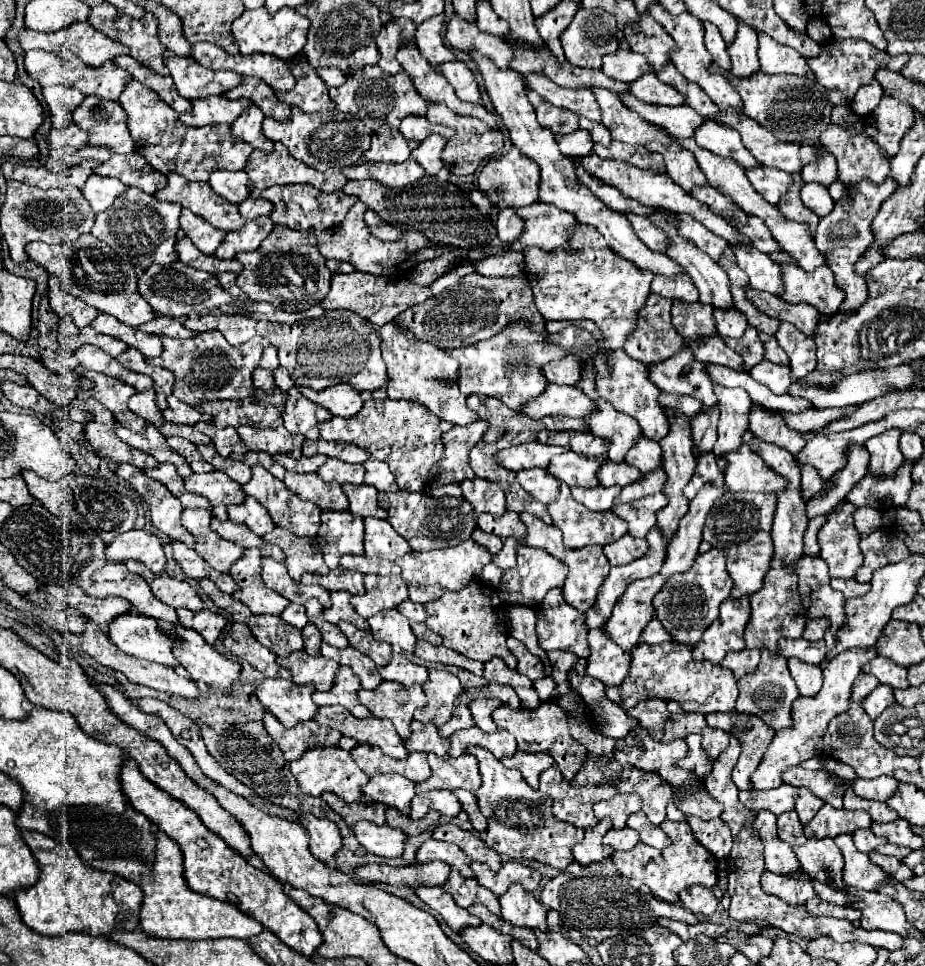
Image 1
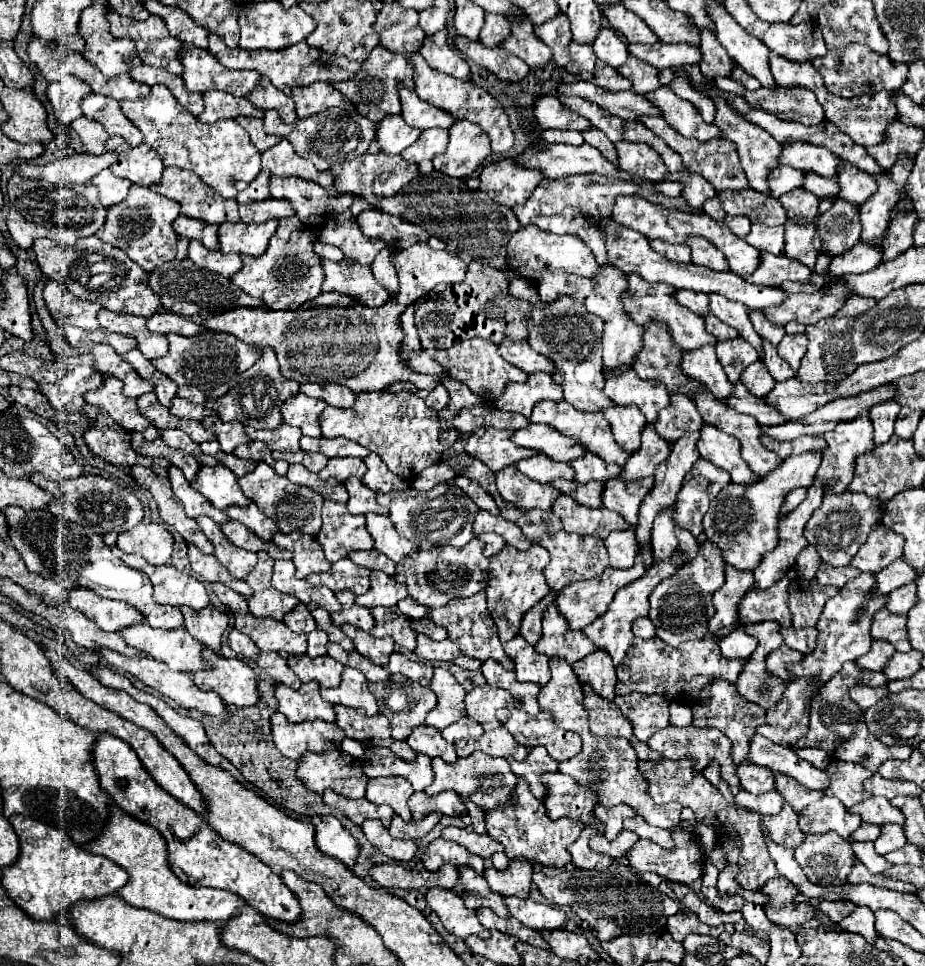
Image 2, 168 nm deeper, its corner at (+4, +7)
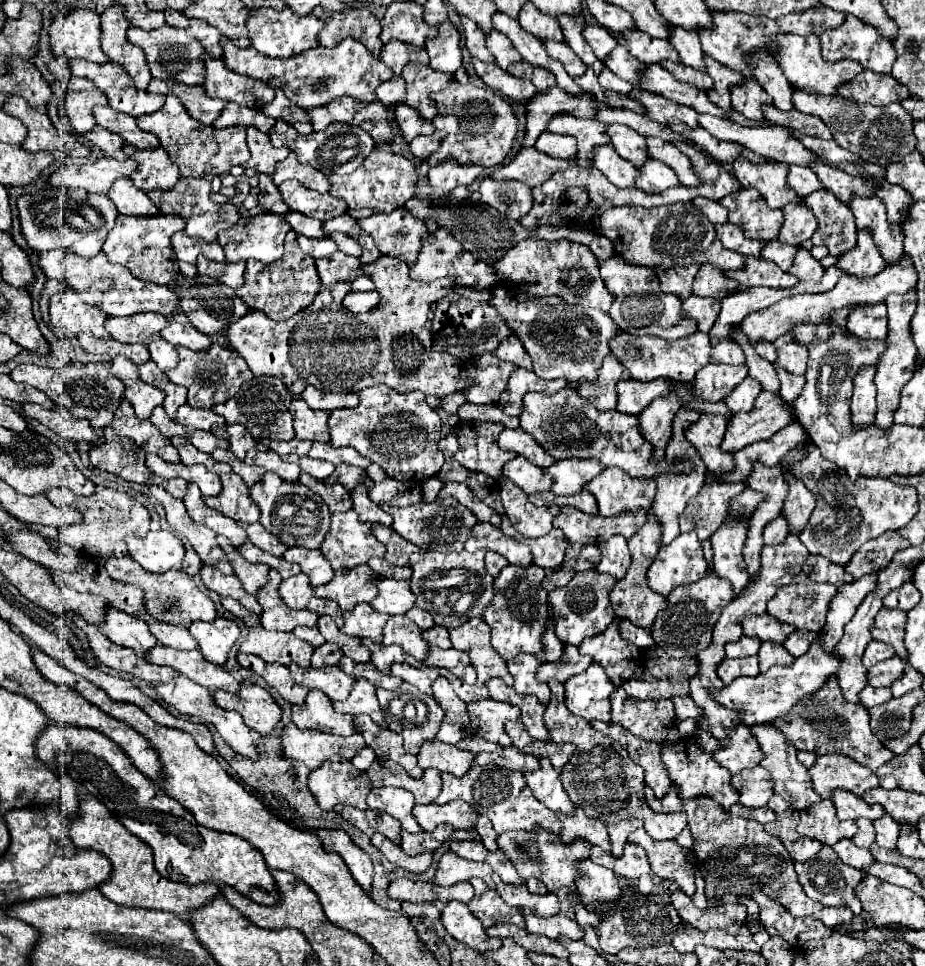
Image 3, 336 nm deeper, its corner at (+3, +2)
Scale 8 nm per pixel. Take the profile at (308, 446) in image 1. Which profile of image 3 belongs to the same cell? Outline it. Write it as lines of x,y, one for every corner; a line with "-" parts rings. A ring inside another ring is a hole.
313,442
313,448
309,452
311,458
319,458
319,460
327,460
331,464
351,464
351,466
359,466
359,468
367,468
371,462
367,462
367,458
363,458
357,450
351,448
335,448
331,444
319,444

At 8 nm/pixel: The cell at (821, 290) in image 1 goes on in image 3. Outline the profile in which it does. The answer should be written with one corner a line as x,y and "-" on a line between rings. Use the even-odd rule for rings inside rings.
745,258
745,266
741,270
725,272
727,278
737,280
743,288
749,286
769,286
769,288
791,288
797,278
789,272
781,272
779,266
767,262
763,258

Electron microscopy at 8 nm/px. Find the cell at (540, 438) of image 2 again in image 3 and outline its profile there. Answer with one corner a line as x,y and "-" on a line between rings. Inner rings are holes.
503,430
497,438
499,448
515,452
523,458
527,458
531,464
539,466
539,468
547,468
551,466
551,462
555,462
555,458
551,458
549,454
543,452
543,448
531,438
531,434
527,434
525,430

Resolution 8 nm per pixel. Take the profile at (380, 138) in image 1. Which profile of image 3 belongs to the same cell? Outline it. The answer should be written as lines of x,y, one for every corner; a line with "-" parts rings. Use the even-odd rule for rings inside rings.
407,104
395,106
395,122
401,128
403,138
407,142
411,142
419,134
433,134
435,132
433,122
427,122
415,108
411,108

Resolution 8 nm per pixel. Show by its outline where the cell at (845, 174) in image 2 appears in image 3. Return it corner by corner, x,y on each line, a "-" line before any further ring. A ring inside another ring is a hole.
853,198
849,206
855,214
857,228
867,230
887,264
899,264
903,250
903,230
901,224
889,222
885,206
879,198

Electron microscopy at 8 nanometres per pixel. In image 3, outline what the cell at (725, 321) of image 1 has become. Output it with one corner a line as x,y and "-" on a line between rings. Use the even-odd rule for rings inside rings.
711,338
711,364
731,364
739,366
745,364
745,354
739,344
727,340

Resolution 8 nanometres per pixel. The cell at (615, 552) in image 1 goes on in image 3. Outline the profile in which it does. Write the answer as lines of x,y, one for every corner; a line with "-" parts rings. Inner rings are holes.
615,536
609,538
607,542
603,542
599,546
601,550
601,560
597,562
595,570
597,572
607,572
613,578
623,578
623,574
627,572
627,566
631,564
631,556
627,550
627,540
623,536

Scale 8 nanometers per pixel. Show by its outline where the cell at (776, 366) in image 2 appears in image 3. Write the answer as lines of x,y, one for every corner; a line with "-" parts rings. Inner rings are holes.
777,366
777,374
779,374
779,380
781,380
781,398
791,404
801,394
801,390
805,386
805,376
787,374
785,370
779,370
779,366

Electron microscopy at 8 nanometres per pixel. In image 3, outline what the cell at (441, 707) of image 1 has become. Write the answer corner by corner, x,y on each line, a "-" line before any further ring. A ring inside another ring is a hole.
443,676
435,680
433,698
439,702
439,706
445,712
437,738
445,744
459,744
465,736
469,736
469,716
465,702
453,692
451,684

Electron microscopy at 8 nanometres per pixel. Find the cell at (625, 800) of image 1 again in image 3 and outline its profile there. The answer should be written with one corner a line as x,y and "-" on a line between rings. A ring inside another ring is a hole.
623,820
623,822
617,822
617,824
609,824
607,830
609,830
609,836
611,836
611,854
615,858
619,858
623,854
623,846
627,844
627,836
641,828
643,826
643,820

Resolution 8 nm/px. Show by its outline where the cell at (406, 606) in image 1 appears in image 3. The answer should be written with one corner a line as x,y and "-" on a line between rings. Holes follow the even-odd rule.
415,606
415,608
411,608
411,610
407,612
407,618
409,618
409,620
413,620
421,630
429,630
429,628
433,628
433,626
435,626
435,622
433,622
431,614
427,614
425,610
419,610
417,606

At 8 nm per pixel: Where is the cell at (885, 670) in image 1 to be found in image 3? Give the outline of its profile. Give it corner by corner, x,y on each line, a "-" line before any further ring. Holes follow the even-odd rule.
871,640
865,648
865,654
863,654
863,666
871,668
873,664
893,658
893,656
895,656
895,650
891,650
891,646
887,646
885,642
879,642
879,640

